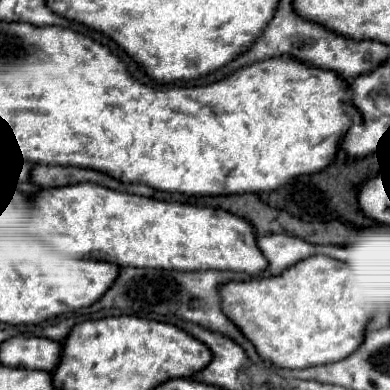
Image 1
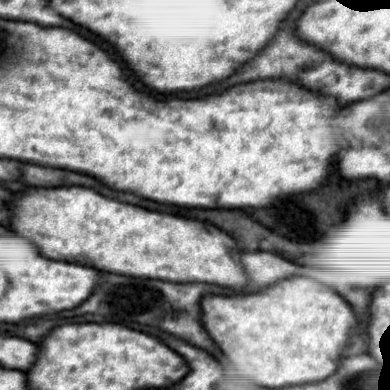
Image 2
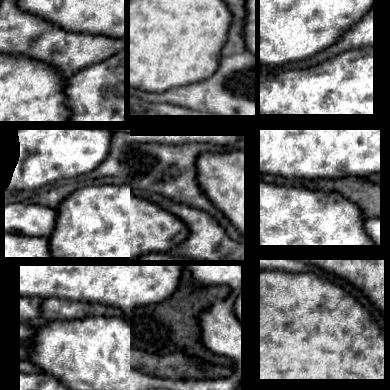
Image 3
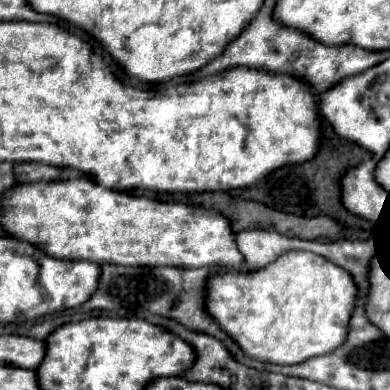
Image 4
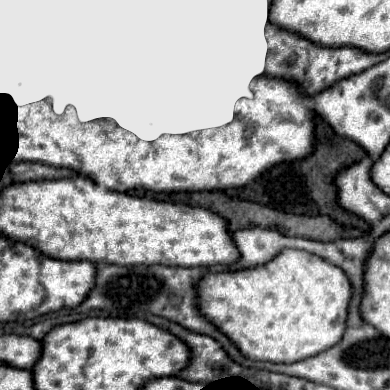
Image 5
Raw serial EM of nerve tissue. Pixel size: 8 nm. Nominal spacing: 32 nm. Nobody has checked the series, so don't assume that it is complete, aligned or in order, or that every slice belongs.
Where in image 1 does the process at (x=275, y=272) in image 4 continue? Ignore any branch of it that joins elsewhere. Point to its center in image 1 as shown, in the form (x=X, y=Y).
(x=316, y=313)

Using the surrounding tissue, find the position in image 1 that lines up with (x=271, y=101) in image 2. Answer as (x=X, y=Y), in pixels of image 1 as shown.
(x=270, y=82)

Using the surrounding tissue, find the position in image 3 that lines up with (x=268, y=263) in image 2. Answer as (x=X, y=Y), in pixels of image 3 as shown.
(x=130, y=379)

